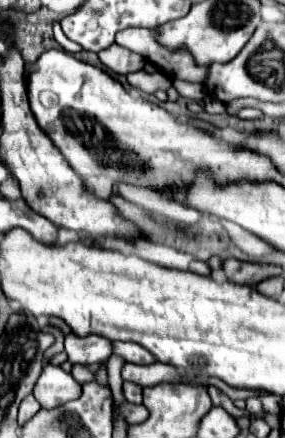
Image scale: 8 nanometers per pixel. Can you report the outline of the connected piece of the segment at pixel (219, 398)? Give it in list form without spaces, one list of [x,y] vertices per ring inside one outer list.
[[[207,386],[207,390],[211,392],[211,400],[213,400],[213,404],[219,404],[219,406],[225,408],[231,416],[245,416],[245,410],[237,410],[237,408],[233,406],[233,402],[231,402],[221,390],[217,390],[215,386]]]

